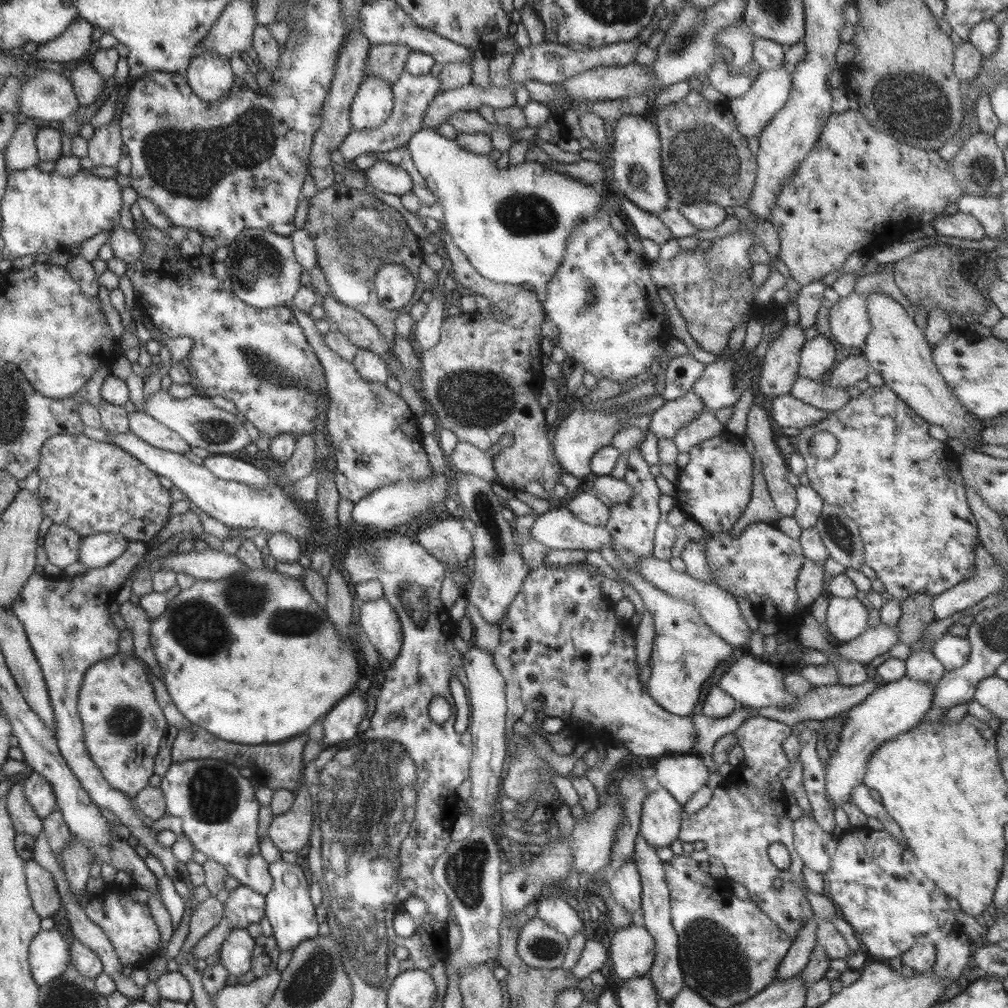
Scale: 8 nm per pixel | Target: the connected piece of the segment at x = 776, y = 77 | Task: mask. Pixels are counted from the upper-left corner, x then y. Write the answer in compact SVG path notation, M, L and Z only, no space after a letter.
M787 62L776 71L772 70L762 70L757 76L757 79L751 84L750 90L743 94L741 97L735 97L729 101L729 109L738 123L738 133L746 139L757 138L759 139L760 134L770 120L777 115L779 110L786 104L789 99L790 89L792 88L791 74L794 69L788 69Z

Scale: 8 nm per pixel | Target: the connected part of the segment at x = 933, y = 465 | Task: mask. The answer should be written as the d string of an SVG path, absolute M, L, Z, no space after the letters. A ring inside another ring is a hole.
M885 384L880 387L872 385L865 391L861 391L859 397L851 398L840 410L832 411L829 417L822 420L822 422L817 422L814 426L803 428L798 433L798 436L796 436L794 442L796 452L800 453L806 462L804 474L809 478L808 486L812 490L816 490L816 493L823 499L824 503L842 508L846 512L846 515L858 524L860 538L862 538L864 546L865 564L877 572L877 578L883 582L887 590L886 592L892 596L892 599L886 601L884 607L878 610L881 623L888 626L897 625L902 616L902 602L910 598L912 594L932 594L932 596L938 596L942 592L946 592L945 590L956 586L959 582L972 578L975 573L974 548L976 548L979 540L978 523L976 523L974 514L966 499L966 484L961 474L959 460L946 441L940 441L930 436L928 427L929 422L926 422L924 418L920 418L889 386ZM823 430L827 430L830 434L833 434L839 442L838 448L832 458L818 458L810 450L812 438L814 438L817 432L822 432Z

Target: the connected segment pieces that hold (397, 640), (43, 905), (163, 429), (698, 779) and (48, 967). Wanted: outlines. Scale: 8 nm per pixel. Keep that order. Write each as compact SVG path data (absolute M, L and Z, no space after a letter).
M384 598L362 603L360 606L360 622L370 642L378 649L383 662L390 664L398 658L403 643L401 622L396 610Z
M33 857L26 861L24 872L36 914L54 918L61 910L61 898L52 875Z
M137 410L130 413L129 427L132 434L135 434L138 438L144 440L144 442L156 448L171 450L183 455L191 448L177 432L158 422L158 420L146 411Z
M697 753L664 755L655 773L655 785L664 787L683 807L710 778L710 771Z
M58 928L40 930L30 943L28 960L32 978L39 987L62 977L71 960L62 932Z

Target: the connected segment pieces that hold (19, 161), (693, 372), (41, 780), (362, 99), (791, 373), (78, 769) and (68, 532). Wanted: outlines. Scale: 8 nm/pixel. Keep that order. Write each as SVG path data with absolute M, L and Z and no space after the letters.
M30 118L16 126L16 131L5 150L5 161L9 171L36 167L41 161L36 146L38 130L39 127Z
M691 354L672 357L668 362L666 380L661 392L665 400L674 400L690 392L693 384L703 375L705 364Z
M32 770L23 787L25 788L27 801L41 819L58 809L57 798L55 797L52 784L44 776Z
M379 76L366 77L350 107L352 131L380 127L392 115L394 106L393 85Z
M786 322L777 341L770 343L757 378L758 392L764 396L788 393L799 372L801 348L807 341L805 330L799 323Z
M130 541L128 549L126 549L126 552L122 556L119 556L114 562L102 568L87 569L84 573L73 576L64 574L60 577L38 575L38 573L34 572L28 577L28 580L20 591L20 601L14 602L11 610L22 621L32 650L40 663L44 678L46 679L50 702L54 709L55 738L57 739L59 752L67 760L68 766L78 777L81 785L89 792L91 802L94 802L100 808L106 808L106 810L113 812L114 816L124 826L129 828L131 836L135 836L139 840L139 844L143 844L148 849L149 854L160 859L167 877L171 878L175 883L175 889L178 891L178 894L185 900L185 904L194 911L199 903L196 901L191 902L192 890L194 890L195 886L192 884L187 863L178 861L171 848L166 848L158 842L157 832L153 832L138 817L133 799L121 790L110 786L108 781L103 777L102 771L95 765L95 762L91 760L91 756L86 752L86 744L84 744L85 732L78 710L79 690L81 689L86 671L102 659L110 658L110 656L114 656L119 652L120 630L114 625L114 621L112 621L113 598L129 578L130 571L139 564L149 550L150 546L144 542Z
M53 523L44 538L44 549L49 561L61 569L74 564L74 562L79 562L80 540L82 538L72 528L68 529L68 526Z

